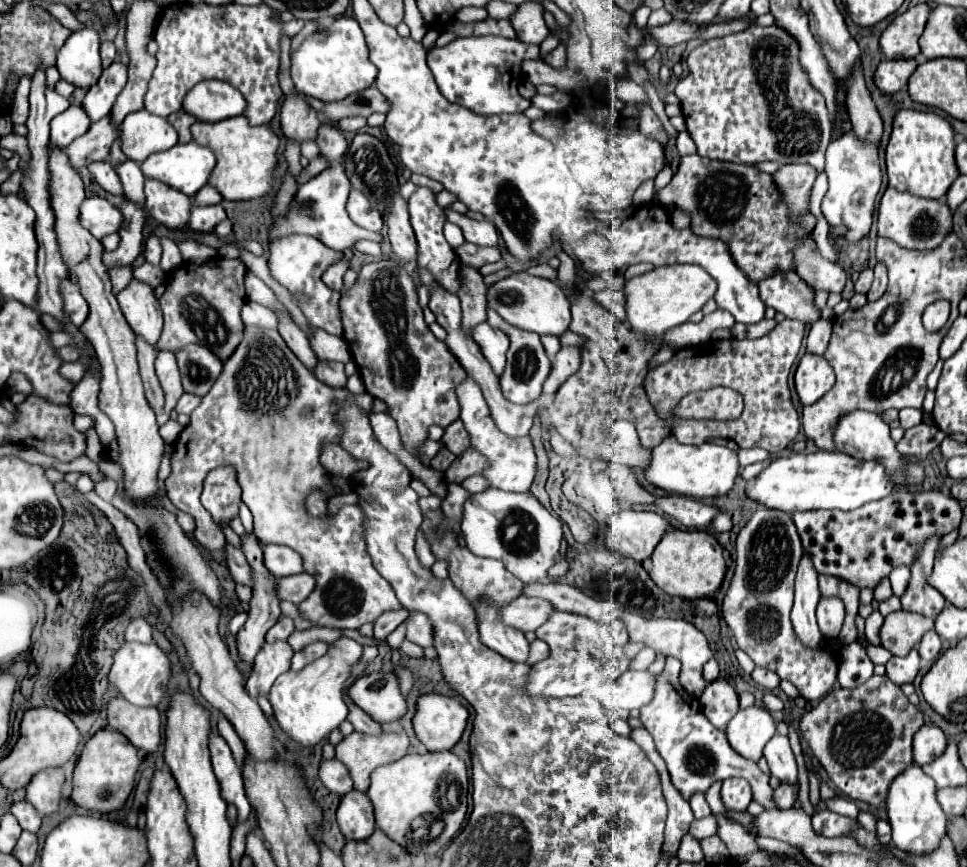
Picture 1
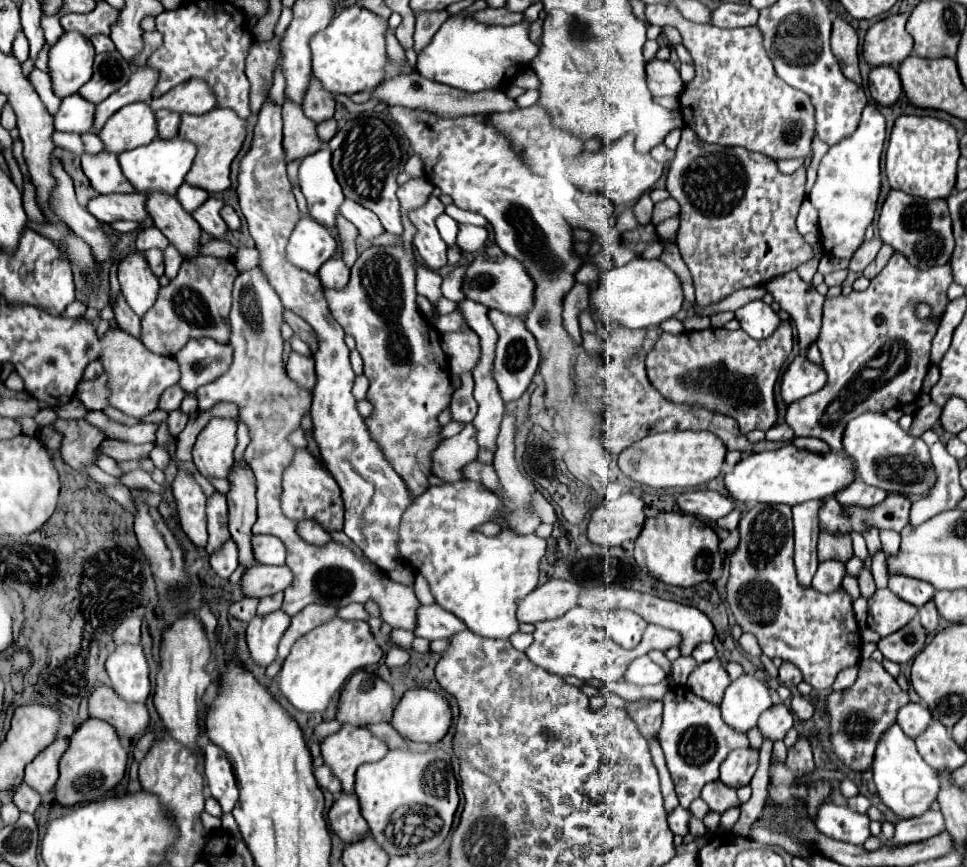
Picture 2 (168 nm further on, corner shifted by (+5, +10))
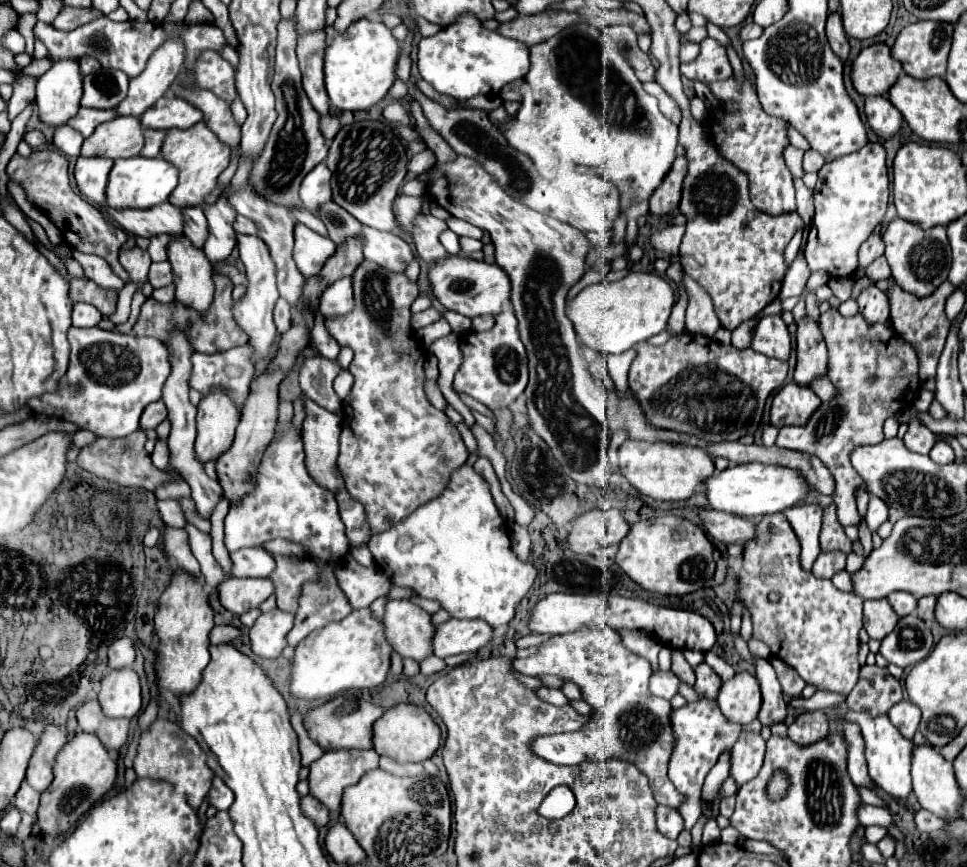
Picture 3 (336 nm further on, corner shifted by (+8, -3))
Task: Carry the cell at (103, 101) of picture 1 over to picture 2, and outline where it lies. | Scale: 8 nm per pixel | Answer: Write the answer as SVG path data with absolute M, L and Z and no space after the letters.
M117 50L97 54L93 64L93 78L79 90L79 94L89 102L99 104L129 80L127 72L131 74L133 70Z

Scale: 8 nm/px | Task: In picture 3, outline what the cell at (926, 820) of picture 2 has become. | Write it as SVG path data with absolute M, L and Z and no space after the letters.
M920 809L914 815L914 823L916 823L916 831L918 833L934 833L934 831L942 829L946 821L936 817L936 815L932 815L932 813L928 813L928 811L924 811L924 809Z

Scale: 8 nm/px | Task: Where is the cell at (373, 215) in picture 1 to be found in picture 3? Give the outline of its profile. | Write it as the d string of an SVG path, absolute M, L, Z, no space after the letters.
M362 227L358 237L362 239L364 245L364 257L390 269L404 273L406 263L412 259L412 251L408 243L394 235L394 233L384 233L372 227Z

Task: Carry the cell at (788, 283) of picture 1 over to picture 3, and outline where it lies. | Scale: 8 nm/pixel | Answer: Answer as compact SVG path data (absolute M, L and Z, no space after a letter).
M802 317L796 321L796 371L794 381L798 385L808 385L814 377L826 375L828 351L818 323L812 317Z

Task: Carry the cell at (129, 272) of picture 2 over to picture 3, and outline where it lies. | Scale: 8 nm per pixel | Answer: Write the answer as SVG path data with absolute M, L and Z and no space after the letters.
M134 247L134 249L120 253L120 263L128 271L130 283L134 283L138 289L142 289L148 283L148 269L152 261L144 249Z

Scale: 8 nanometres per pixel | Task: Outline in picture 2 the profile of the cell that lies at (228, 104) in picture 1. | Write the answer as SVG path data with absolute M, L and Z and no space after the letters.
M187 80L161 98L151 100L149 106L153 110L169 110L177 114L205 114L215 108L215 96L203 80Z

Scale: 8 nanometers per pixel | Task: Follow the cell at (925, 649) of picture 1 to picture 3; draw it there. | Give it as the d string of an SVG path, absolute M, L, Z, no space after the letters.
M922 597L922 599L918 599L916 615L922 617L922 621L932 623L934 621L934 605L936 605L936 599L934 597Z

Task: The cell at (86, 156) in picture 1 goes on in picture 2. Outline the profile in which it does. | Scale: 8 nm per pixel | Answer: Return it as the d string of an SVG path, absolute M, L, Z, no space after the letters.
M139 66L131 78L127 80L125 86L121 86L117 92L113 92L107 100L103 100L101 104L97 104L97 114L95 114L95 126L93 126L93 134L97 134L103 124L107 122L107 118L111 114L115 114L119 108L123 108L125 104L133 104L133 102L147 102L151 98L153 88L157 86L159 74L151 68L151 66Z

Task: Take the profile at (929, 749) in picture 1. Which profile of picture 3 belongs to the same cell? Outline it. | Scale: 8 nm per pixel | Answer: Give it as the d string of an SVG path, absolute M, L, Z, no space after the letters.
M900 701L888 711L890 723L902 733L902 737L912 739L920 725L920 709L910 701Z

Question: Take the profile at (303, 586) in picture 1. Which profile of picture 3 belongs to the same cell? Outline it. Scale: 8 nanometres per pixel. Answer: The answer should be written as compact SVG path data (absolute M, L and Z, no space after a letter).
M228 579L218 585L220 603L240 615L254 607L260 607L270 595L274 595L274 583L270 579Z

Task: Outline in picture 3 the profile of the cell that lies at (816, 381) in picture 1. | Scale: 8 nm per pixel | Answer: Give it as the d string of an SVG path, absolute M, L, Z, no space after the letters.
M792 381L774 395L770 421L774 427L806 423L806 419L818 409L820 403L822 401L810 387L802 387Z

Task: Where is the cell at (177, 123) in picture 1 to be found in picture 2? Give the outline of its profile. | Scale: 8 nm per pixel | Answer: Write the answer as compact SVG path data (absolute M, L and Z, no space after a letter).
M157 110L155 120L157 120L159 138L171 140L171 138L177 136L177 132L179 132L179 114L169 112L169 110Z

